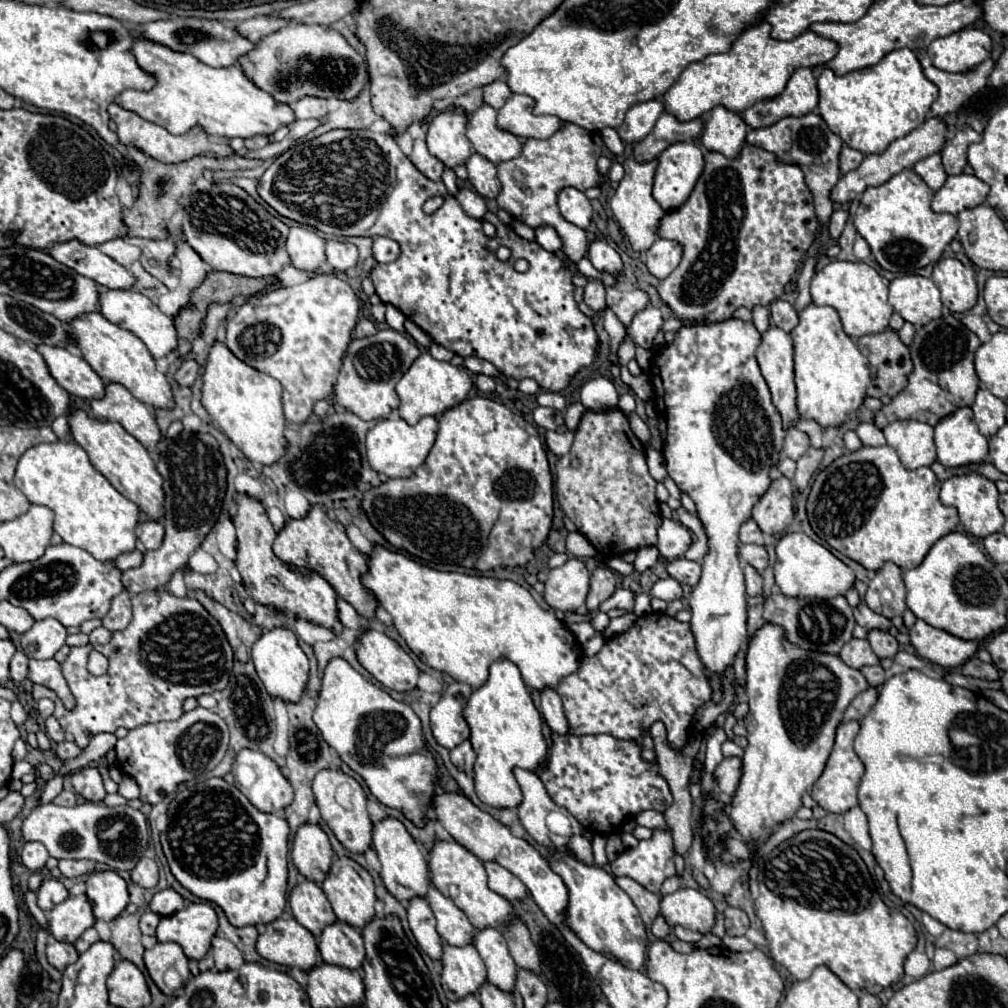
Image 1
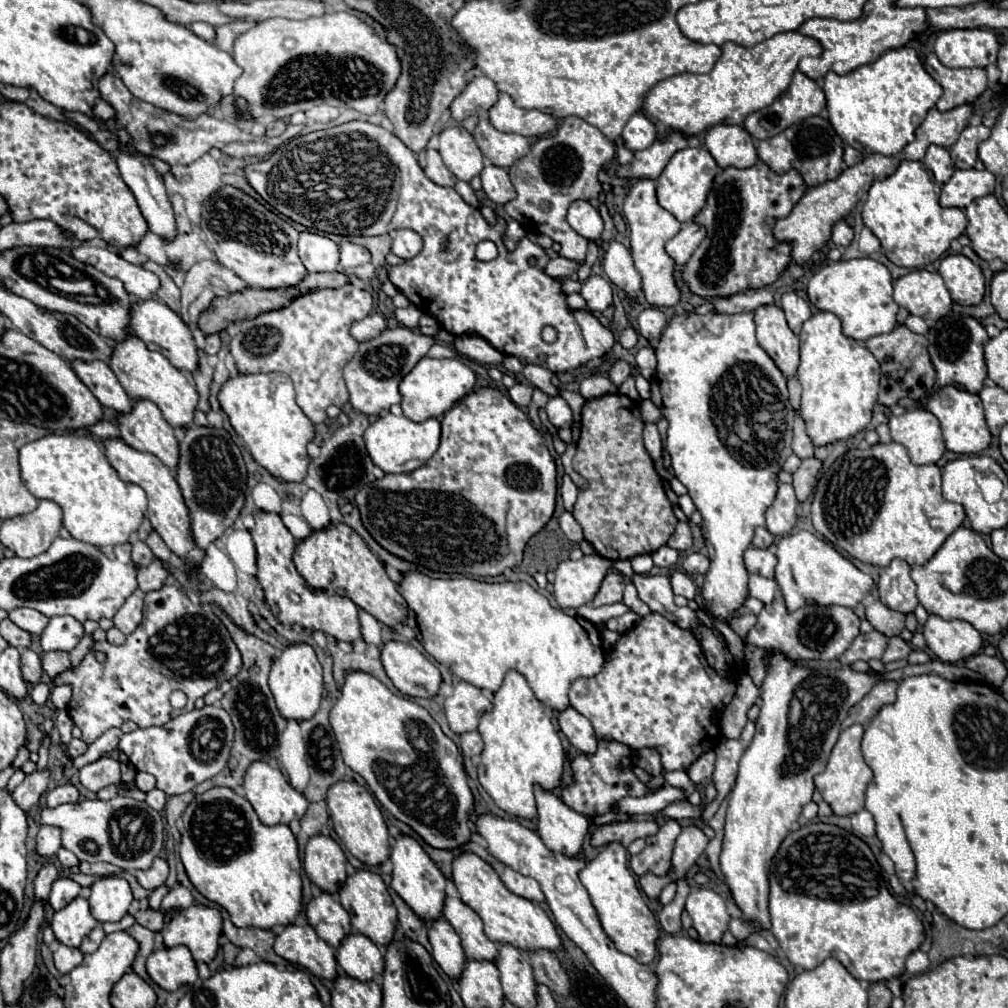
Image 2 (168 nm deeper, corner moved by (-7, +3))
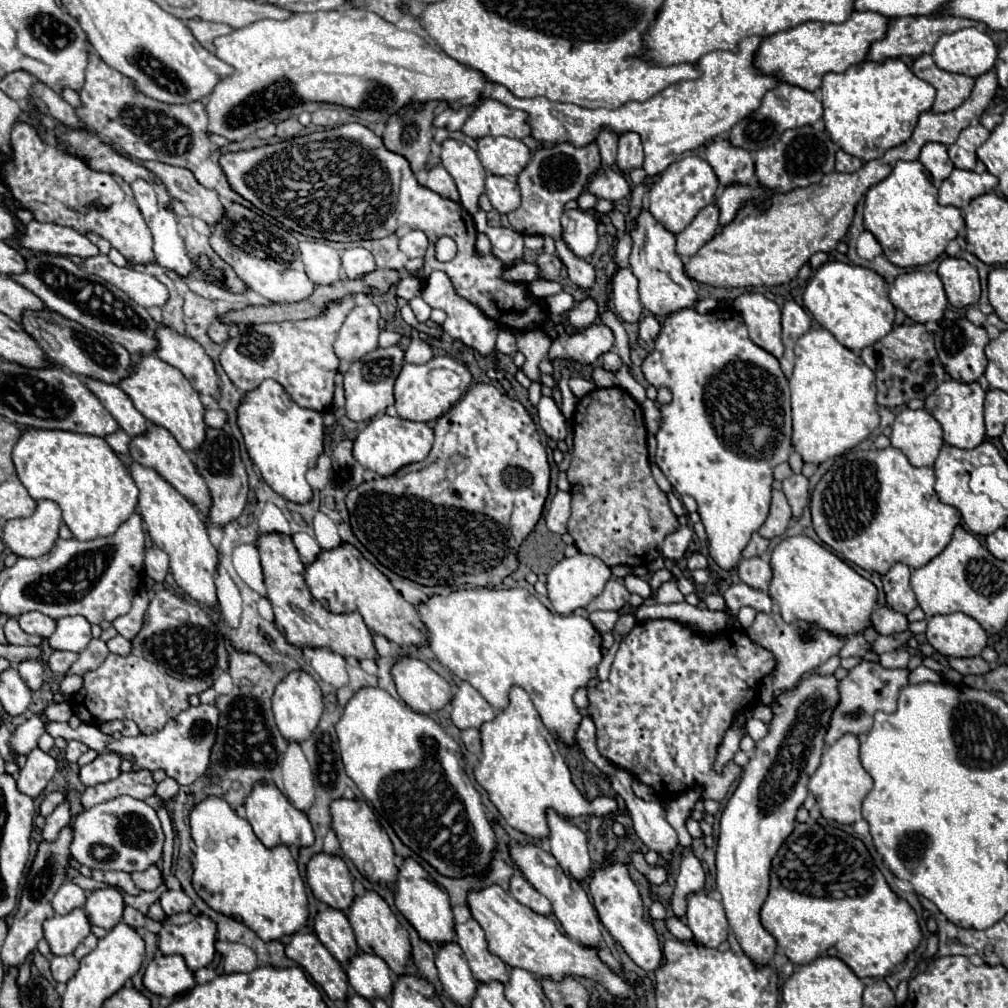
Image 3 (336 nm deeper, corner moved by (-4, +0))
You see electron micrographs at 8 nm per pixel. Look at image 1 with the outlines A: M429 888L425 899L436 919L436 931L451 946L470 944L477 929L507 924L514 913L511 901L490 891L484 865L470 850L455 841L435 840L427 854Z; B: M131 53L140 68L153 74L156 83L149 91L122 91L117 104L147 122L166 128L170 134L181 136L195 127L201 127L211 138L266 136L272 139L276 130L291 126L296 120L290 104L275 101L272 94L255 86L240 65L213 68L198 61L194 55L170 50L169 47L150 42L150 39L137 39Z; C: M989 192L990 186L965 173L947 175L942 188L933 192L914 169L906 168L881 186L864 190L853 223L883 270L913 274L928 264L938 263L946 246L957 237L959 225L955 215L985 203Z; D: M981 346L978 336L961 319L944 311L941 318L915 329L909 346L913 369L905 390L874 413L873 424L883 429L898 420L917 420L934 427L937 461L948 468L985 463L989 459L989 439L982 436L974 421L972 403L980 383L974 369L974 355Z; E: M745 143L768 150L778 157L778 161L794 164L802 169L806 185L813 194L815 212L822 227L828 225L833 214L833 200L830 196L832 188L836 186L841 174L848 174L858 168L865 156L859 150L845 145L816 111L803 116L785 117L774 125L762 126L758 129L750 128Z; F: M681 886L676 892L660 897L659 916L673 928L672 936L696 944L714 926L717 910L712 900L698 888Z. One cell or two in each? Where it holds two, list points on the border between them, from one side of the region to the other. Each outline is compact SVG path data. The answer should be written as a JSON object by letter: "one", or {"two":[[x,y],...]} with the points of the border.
{"A":{"two":[[430,884],[445,895],[476,929]]},"B":"one","C":{"two":[[935,192],[932,196],[930,207],[934,211],[952,213],[954,215]]},"D":{"two":[[970,407],[958,407],[952,413],[942,417],[933,426]]},"E":{"two":[[844,144],[838,154],[838,166],[841,173]]},"F":{"two":[[673,929],[676,925],[681,925],[699,931],[702,934]]}}

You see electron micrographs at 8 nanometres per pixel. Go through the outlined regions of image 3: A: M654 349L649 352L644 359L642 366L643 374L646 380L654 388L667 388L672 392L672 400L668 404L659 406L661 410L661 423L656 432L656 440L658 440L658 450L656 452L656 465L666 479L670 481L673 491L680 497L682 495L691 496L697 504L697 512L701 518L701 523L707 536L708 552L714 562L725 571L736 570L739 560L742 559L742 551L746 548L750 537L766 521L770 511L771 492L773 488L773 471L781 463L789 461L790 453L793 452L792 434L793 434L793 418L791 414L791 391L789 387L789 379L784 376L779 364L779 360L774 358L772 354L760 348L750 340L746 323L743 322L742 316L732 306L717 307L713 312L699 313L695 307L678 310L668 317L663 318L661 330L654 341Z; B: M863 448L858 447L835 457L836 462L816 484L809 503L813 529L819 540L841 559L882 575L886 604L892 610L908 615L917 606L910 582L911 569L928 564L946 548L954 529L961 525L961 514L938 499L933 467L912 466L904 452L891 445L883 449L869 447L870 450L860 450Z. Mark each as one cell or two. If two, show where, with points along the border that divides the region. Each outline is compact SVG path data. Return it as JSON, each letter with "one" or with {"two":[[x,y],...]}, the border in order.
{"A":"one","B":{"two":[[911,568],[905,563],[894,563],[882,575]]}}

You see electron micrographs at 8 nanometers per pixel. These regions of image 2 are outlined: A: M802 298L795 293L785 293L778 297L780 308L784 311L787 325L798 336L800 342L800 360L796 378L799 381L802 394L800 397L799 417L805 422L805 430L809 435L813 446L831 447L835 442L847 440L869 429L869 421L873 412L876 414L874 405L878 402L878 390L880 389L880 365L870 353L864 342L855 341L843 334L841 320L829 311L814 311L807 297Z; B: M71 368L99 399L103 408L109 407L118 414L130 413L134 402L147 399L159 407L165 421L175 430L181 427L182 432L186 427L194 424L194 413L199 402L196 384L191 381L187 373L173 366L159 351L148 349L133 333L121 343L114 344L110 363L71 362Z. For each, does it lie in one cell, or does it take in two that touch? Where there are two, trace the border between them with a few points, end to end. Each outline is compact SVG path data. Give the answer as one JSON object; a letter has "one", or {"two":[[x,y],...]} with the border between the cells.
{"A":{"two":[[813,310],[811,316],[801,326],[798,335]]},"B":{"two":[[108,364],[127,396],[133,402]]}}

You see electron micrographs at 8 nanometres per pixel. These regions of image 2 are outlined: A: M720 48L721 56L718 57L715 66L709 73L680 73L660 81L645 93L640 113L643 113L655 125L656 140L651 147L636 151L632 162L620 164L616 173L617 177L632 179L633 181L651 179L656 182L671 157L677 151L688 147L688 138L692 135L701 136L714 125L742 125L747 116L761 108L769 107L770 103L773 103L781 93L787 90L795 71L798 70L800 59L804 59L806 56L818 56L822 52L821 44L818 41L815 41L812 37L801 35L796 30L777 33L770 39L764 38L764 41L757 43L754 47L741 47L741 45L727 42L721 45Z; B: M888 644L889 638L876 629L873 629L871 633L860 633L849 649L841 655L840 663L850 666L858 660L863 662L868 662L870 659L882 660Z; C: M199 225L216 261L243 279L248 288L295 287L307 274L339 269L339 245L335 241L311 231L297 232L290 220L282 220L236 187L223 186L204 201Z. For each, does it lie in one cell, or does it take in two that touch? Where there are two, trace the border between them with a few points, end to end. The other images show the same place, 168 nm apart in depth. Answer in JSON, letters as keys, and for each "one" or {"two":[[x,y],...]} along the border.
{"A":{"two":[[687,138],[674,129],[661,141],[655,140]]},"B":"one","C":{"two":[[300,233],[297,239],[297,254],[308,273]]}}

